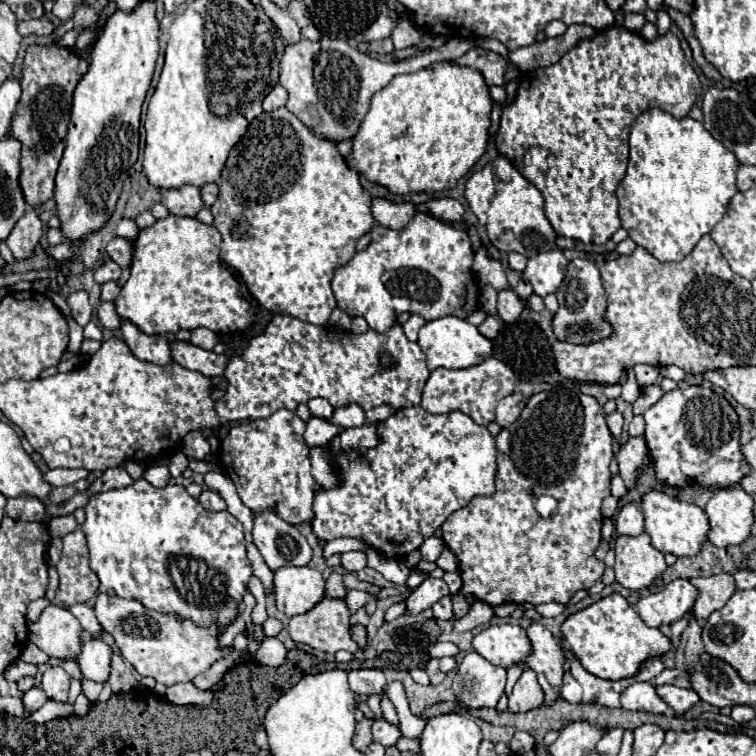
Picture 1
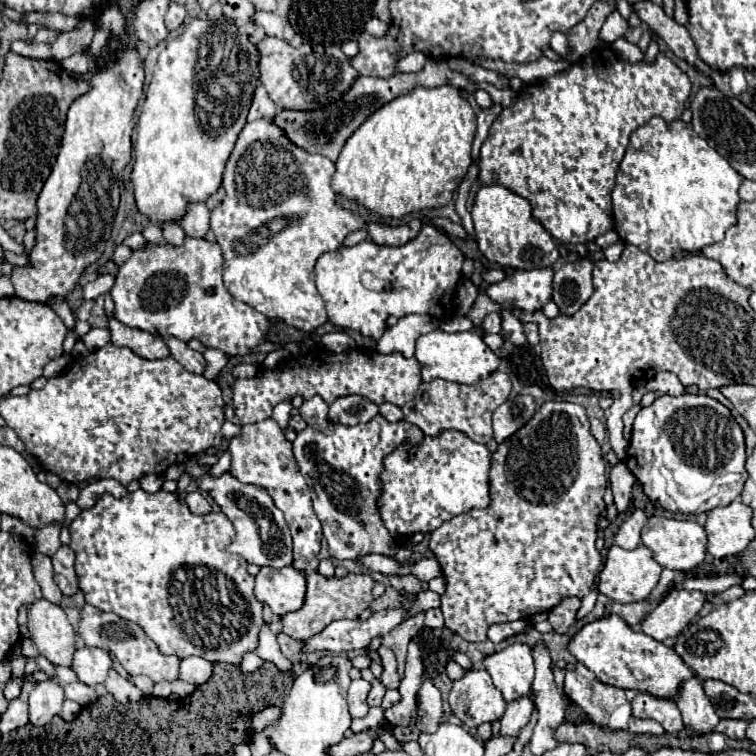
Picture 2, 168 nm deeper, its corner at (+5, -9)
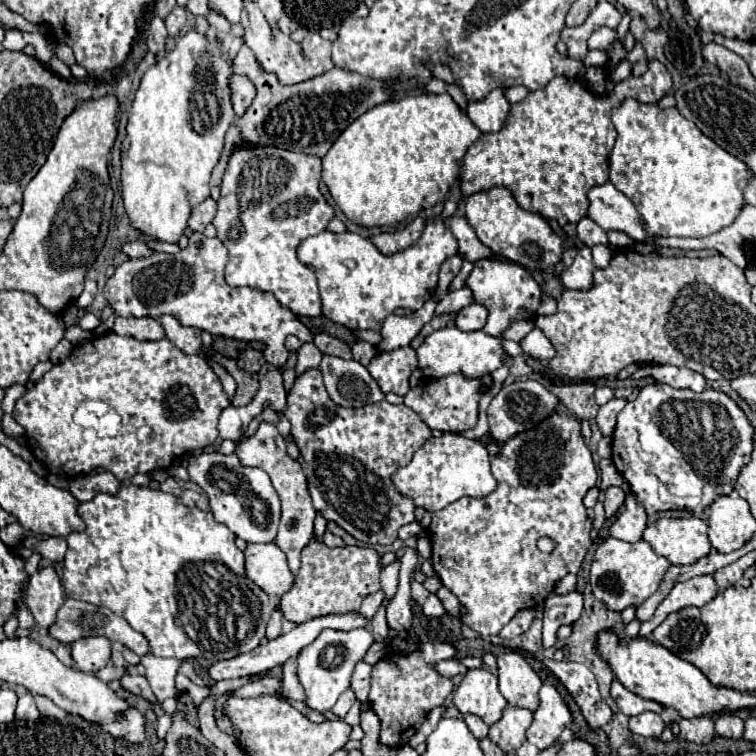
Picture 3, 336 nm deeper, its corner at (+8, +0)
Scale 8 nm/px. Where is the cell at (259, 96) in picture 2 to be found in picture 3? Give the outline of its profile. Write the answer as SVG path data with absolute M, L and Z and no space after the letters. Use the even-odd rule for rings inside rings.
M232 76L232 102L236 116L242 116L256 98L256 86L248 76Z

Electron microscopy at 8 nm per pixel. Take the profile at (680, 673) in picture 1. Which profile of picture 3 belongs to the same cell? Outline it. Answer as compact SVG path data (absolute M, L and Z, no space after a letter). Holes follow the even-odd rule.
M696 716L696 718L682 718L678 722L680 726L680 738L688 742L698 742L698 744L708 744L714 734L714 720L712 716Z

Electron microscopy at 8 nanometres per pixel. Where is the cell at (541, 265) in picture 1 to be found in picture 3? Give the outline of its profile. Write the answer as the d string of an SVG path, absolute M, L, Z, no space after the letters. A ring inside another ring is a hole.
M482 258L474 262L474 270L466 280L468 286L472 286L472 294L476 294L476 302L484 304L488 308L488 322L482 328L490 336L500 336L512 322L524 318L524 320L534 320L536 310L542 300L542 288L534 280L534 276L522 268L520 264L514 264L510 260L500 260L500 258Z

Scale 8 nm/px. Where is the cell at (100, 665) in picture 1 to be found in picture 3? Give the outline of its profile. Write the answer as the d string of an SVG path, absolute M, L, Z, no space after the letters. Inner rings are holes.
M104 636L80 638L72 644L72 658L80 672L96 672L110 662L110 640Z

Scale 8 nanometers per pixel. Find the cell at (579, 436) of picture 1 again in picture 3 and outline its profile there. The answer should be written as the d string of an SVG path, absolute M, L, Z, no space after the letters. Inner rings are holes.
M556 410L554 414L550 414L546 420L542 420L538 426L530 428L530 430L524 430L516 436L512 436L510 440L506 440L496 454L490 456L490 464L492 464L492 476L496 478L498 486L492 494L488 494L486 498L460 498L458 502L452 502L448 504L446 508L438 510L432 514L432 524L428 528L428 538L430 538L430 544L432 544L432 564L434 564L434 572L438 574L440 582L460 600L462 608L464 608L464 614L460 614L458 618L462 620L462 624L470 626L472 630L476 630L478 634L484 634L484 636L490 636L490 634L498 634L520 610L524 608L536 608L538 604L542 604L548 594L552 594L554 586L558 580L562 580L566 574L578 574L580 566L582 566L582 560L588 552L588 548L592 546L592 540L590 540L590 530L592 530L592 520L588 518L586 514L586 506L582 504L586 492L590 488L596 486L598 482L598 468L594 464L594 458L592 458L592 452L580 432L580 420L576 416L570 416L566 410ZM540 538L552 538L556 542L556 548L550 552L550 554L544 554L538 550L536 542Z

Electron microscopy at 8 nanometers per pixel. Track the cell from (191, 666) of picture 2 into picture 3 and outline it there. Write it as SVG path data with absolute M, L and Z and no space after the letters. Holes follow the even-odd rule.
M144 656L142 664L146 668L146 678L150 682L150 688L154 692L154 696L162 702L170 696L178 696L176 694L176 686L174 686L174 676L178 674L178 668L184 664L186 660L176 660L176 658L156 658L156 656Z

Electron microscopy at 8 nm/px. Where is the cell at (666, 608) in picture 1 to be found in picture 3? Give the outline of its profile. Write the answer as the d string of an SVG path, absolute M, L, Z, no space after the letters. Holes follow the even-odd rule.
M694 576L686 582L680 582L676 584L670 594L662 600L662 604L656 608L654 616L646 622L642 622L642 628L640 628L640 636L648 638L656 626L660 626L668 614L672 612L680 612L682 608L686 606L704 606L708 604L714 596L716 596L718 588L716 588L716 582L712 576Z

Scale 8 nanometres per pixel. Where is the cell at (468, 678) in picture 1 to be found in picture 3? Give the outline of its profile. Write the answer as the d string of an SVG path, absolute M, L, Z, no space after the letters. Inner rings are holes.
M486 668L468 670L454 690L454 706L462 714L476 714L492 726L492 722L500 718L504 706L508 706L496 682L496 676Z

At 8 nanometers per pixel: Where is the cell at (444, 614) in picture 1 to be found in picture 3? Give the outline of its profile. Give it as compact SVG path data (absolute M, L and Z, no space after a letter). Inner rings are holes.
M430 594L430 596L426 598L426 602L422 604L422 612L424 612L428 618L436 618L436 616L444 616L444 614L446 614L442 602L440 602L434 594Z

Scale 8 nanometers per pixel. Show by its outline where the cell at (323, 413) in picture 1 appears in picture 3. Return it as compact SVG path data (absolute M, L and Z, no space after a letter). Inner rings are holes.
M314 368L296 378L284 416L290 420L290 434L300 448L298 462L308 478L314 508L328 522L336 522L364 544L384 546L398 538L400 526L414 522L412 500L400 498L390 480L432 436L412 408L392 406L386 400L364 408L336 406L324 390L320 370Z

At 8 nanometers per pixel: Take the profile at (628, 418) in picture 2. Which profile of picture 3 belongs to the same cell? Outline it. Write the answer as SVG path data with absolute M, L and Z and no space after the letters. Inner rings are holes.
M614 398L610 400L608 404L600 406L598 410L598 426L600 426L600 432L604 436L612 436L614 434L614 428L616 428L616 416L622 412L622 408L628 404L626 398Z

